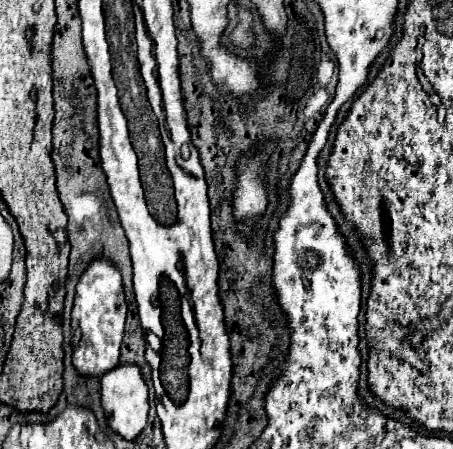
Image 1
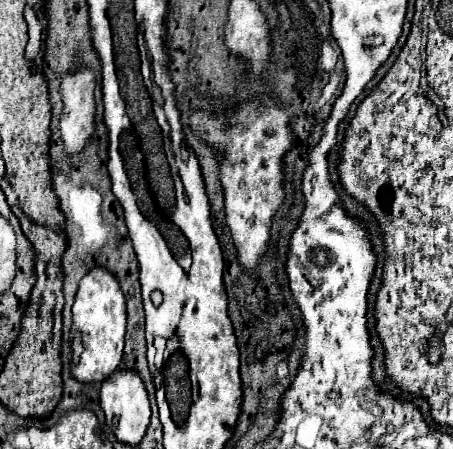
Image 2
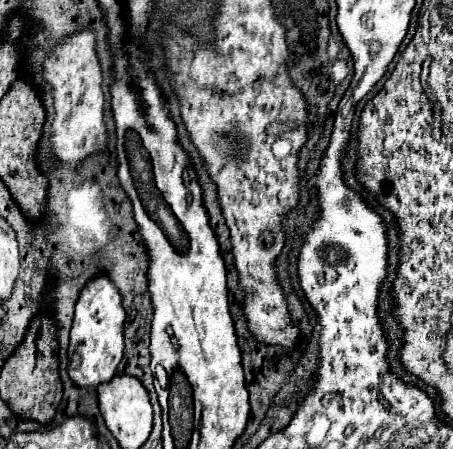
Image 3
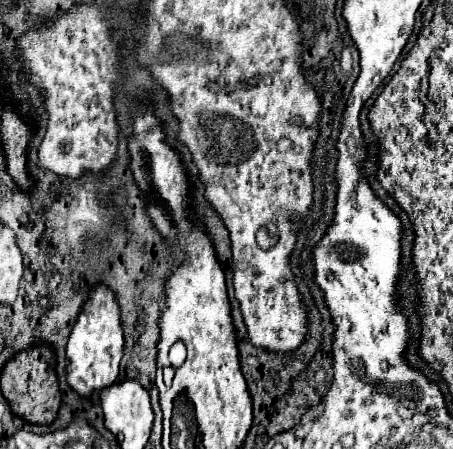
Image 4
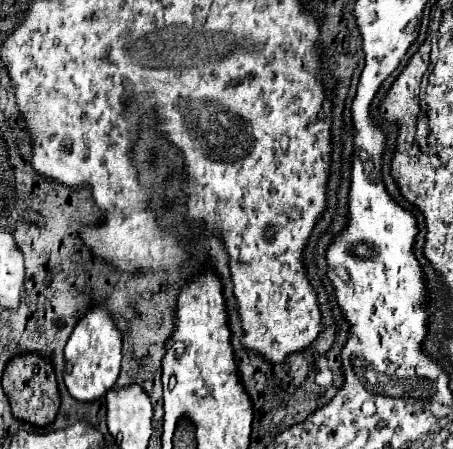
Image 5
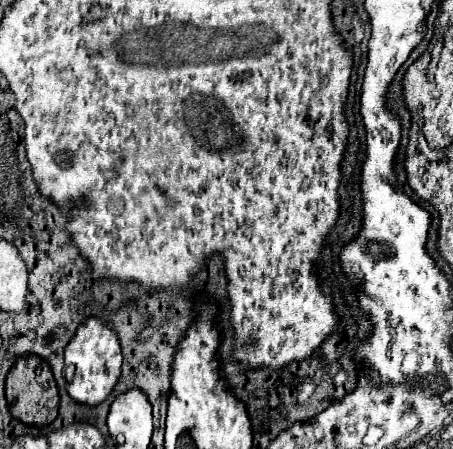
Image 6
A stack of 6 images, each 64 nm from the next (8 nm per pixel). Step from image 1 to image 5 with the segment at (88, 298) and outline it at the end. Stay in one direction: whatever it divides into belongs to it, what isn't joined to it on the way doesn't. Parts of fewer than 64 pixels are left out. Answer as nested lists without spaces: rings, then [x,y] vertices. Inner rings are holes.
[[[94,308],[90,310],[74,328],[70,340],[64,348],[64,358],[70,364],[70,374],[64,376],[66,388],[72,398],[82,402],[100,400],[106,396],[108,390],[118,380],[120,374],[120,360],[122,360],[122,334],[116,328],[114,320],[106,312],[106,308]]]

